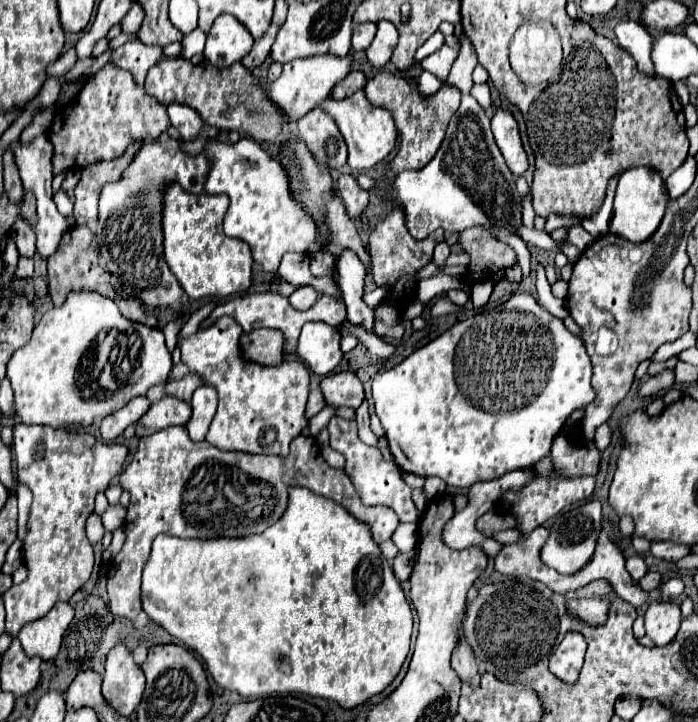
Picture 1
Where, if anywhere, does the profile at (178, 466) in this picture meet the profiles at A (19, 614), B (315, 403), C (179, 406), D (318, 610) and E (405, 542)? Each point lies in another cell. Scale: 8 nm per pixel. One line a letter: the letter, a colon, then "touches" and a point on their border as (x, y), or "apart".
A: touches (123, 468)
B: apart
C: touches (162, 428)
D: touches (254, 533)
E: touches (395, 530)

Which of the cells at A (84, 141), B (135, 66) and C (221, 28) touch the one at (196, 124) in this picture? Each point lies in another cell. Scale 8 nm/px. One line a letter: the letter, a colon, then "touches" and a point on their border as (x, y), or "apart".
A: touches (168, 115)
B: apart
C: apart

